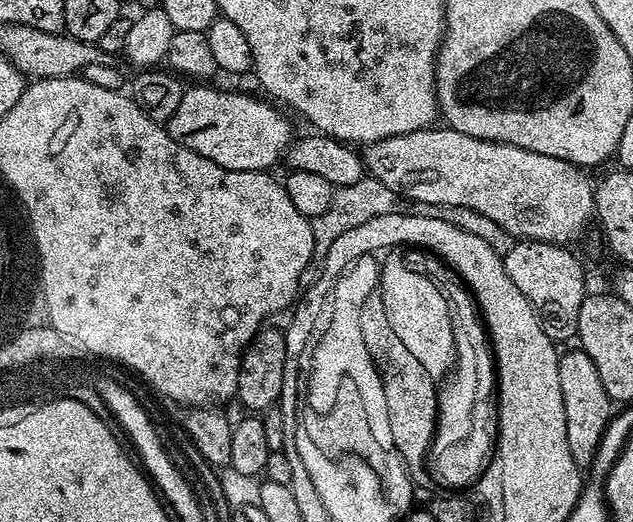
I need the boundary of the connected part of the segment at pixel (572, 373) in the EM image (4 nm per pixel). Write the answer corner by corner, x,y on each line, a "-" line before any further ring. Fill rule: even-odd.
582,348
574,349
564,349
560,353
557,377
561,380
561,400
565,404
565,436
569,440
569,453
581,468
590,468
613,417
613,403
605,392
605,384
601,384
601,376
597,376
593,360

